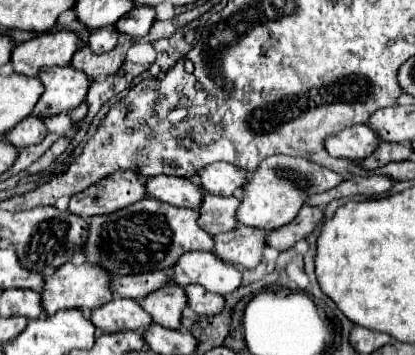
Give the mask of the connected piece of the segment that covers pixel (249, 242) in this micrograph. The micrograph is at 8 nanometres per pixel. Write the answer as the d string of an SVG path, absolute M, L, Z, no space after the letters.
M239 225L233 231L219 233L213 237L215 241L213 253L231 265L253 269L261 261L263 249L267 247L265 235L267 233L261 229Z

